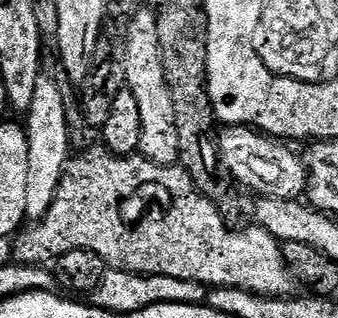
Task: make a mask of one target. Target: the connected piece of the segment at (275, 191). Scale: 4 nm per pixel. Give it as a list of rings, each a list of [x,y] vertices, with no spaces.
[[[229,125],[218,134],[217,144],[223,168],[228,169],[232,178],[263,197],[276,197],[279,201],[294,201],[306,194],[309,184],[309,169],[294,153],[290,144],[266,136],[258,129],[246,125]]]

